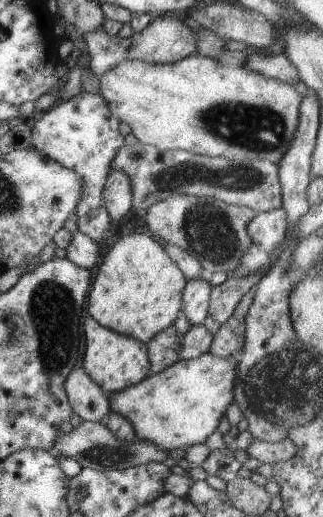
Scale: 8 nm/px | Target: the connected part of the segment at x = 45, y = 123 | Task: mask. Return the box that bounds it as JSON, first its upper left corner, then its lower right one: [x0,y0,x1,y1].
[31,92,124,243]

